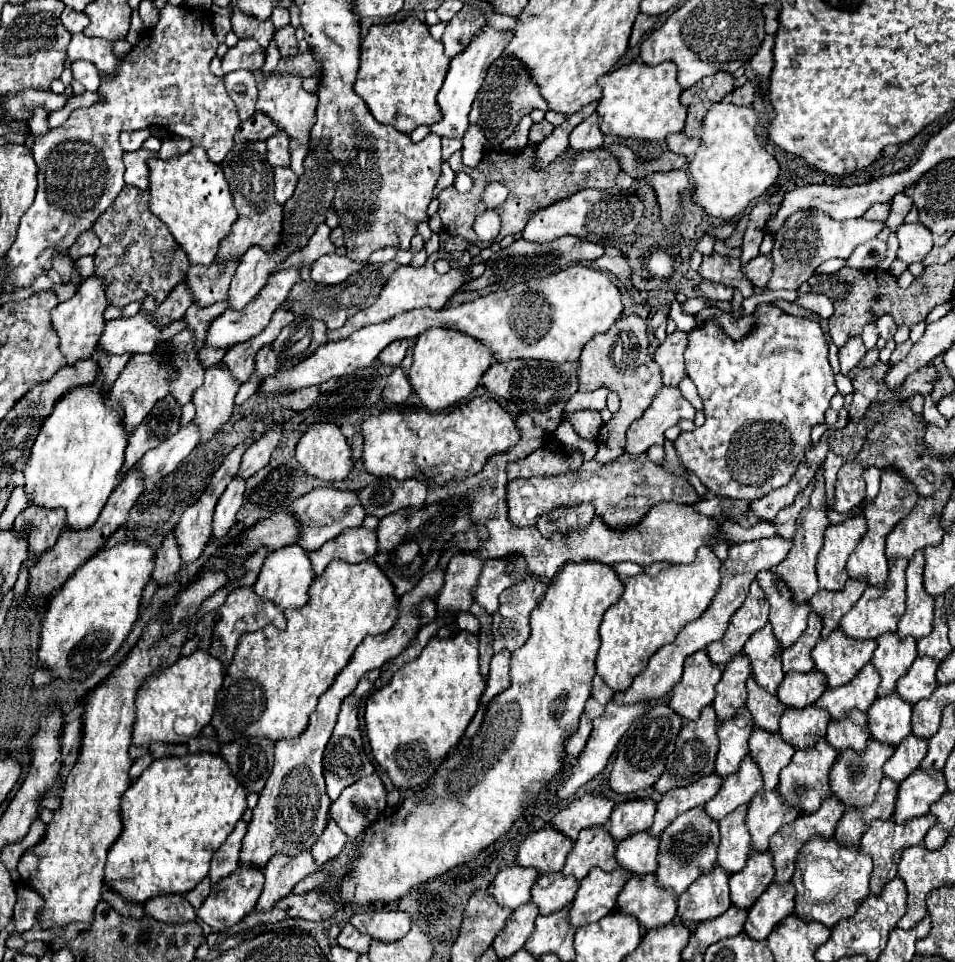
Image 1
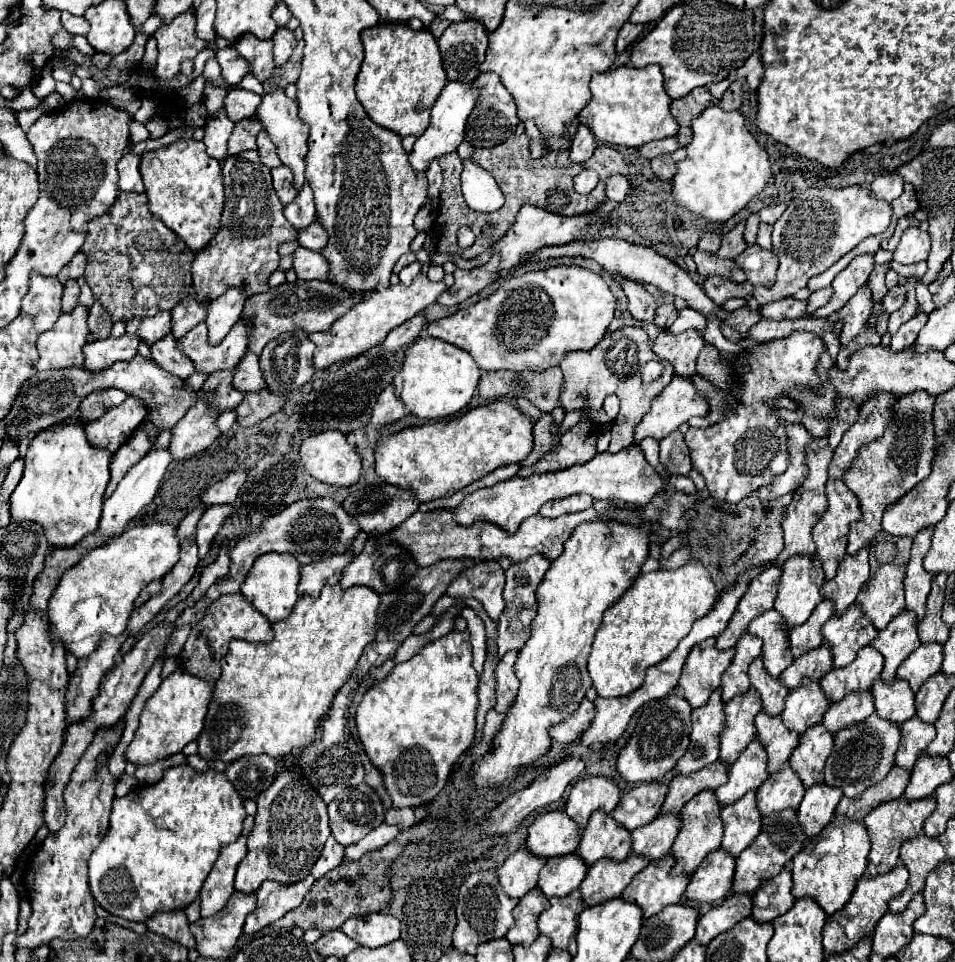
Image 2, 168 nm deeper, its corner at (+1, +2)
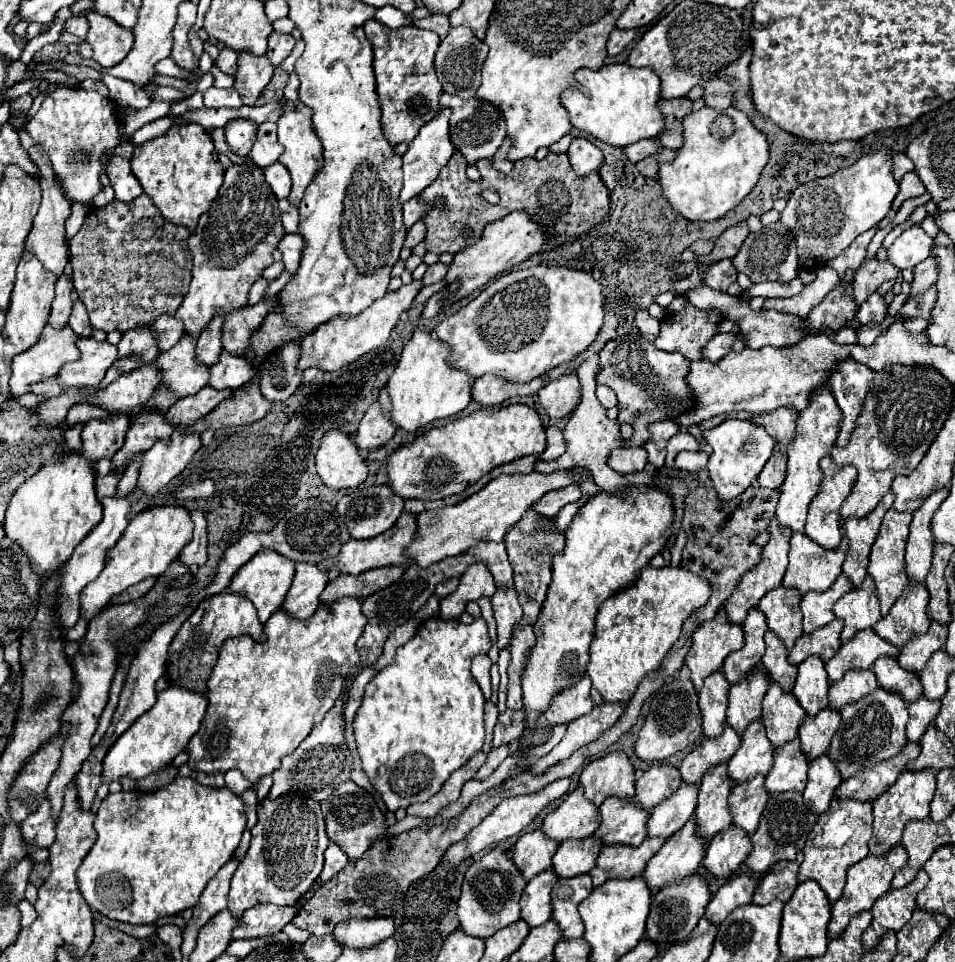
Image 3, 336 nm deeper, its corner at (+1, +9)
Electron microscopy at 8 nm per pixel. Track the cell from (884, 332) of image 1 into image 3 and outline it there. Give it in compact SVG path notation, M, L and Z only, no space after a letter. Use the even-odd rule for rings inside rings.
M929 255L925 261L921 261L913 271L915 271L915 279L911 283L909 299L923 293L929 285L933 285L937 281L937 263L933 261L933 255Z

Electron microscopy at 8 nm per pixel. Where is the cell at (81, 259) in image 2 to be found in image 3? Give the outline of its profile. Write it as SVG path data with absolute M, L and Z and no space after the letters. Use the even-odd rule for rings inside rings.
M61 275L57 279L57 289L55 289L55 299L51 305L51 315L49 315L49 325L53 329L61 329L67 327L69 323L69 315L71 315L71 289L73 289L73 281L67 279L65 275Z

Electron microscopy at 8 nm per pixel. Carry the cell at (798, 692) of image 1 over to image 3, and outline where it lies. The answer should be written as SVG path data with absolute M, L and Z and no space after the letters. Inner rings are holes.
M835 619L829 625L823 625L821 629L813 631L813 633L803 633L795 641L793 649L789 651L789 661L799 665L801 661L805 661L811 655L819 655L823 661L829 661L831 657L837 655L837 651L841 647L841 641L839 641L841 629L843 629L841 619Z

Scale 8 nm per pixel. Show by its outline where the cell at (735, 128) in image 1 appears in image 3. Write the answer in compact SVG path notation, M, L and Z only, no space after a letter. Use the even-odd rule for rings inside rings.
M703 107L697 113L689 113L683 119L683 145L671 163L659 165L659 185L663 197L671 207L689 221L715 221L727 211L735 209L743 197L757 185L763 167L769 161L769 145L761 131L757 131L743 111L735 107L725 109L735 123L735 133L721 141L709 131L709 125L719 113L711 107Z

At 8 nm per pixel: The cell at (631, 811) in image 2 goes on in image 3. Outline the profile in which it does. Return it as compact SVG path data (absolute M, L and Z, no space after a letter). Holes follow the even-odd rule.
M653 765L637 779L637 795L633 799L637 805L641 805L641 809L651 811L663 799L673 795L679 785L681 775L675 765Z

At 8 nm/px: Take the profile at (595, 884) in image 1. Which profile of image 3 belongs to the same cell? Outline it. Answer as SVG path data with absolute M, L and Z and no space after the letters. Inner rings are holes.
M647 837L639 847L627 845L605 845L597 859L597 865L591 869L593 887L599 887L607 879L629 879L639 877L645 871L647 861L663 847L661 837Z

